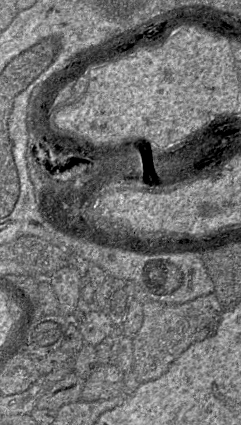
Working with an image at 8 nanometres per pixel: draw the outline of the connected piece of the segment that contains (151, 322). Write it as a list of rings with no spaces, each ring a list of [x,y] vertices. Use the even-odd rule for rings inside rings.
[[[214,292],[182,304],[150,301],[143,309],[143,324],[133,338],[133,371],[141,383],[160,378],[192,344],[211,336],[225,311]]]

